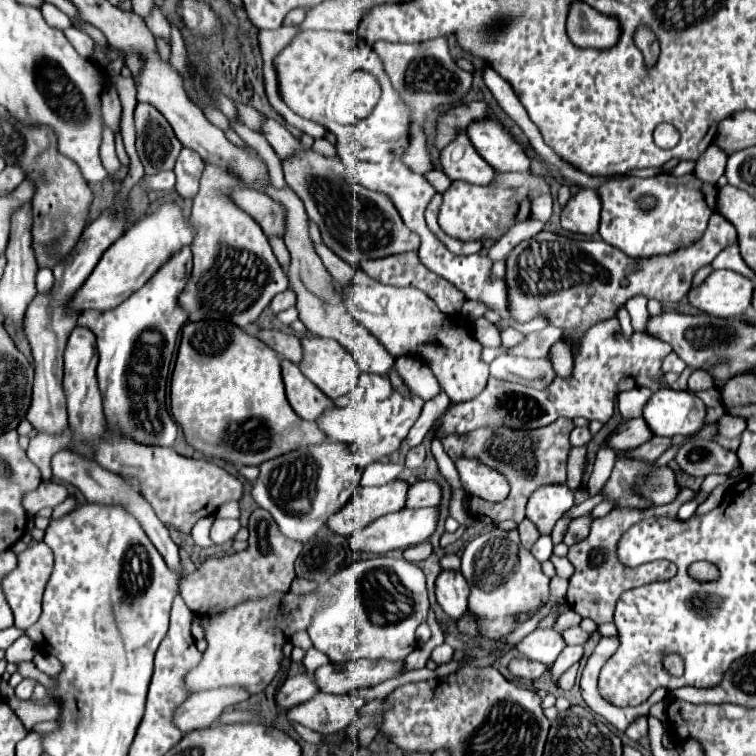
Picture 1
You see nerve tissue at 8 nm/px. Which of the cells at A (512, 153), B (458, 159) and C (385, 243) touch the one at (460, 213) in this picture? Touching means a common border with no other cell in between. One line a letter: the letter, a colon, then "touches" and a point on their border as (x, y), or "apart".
A: touches (513, 171)
B: touches (476, 184)
C: apart

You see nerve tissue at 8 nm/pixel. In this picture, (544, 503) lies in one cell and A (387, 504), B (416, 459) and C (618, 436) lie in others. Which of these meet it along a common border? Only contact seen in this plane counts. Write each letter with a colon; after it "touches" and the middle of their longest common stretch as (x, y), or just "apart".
A: apart
B: apart
C: apart

